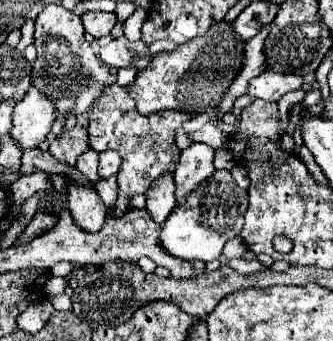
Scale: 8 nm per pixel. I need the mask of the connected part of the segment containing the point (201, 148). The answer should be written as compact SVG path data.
M199 142L191 144L189 148L181 152L177 172L173 174L175 176L175 198L179 206L185 204L187 196L215 172L213 152L215 150L211 146L199 144Z

